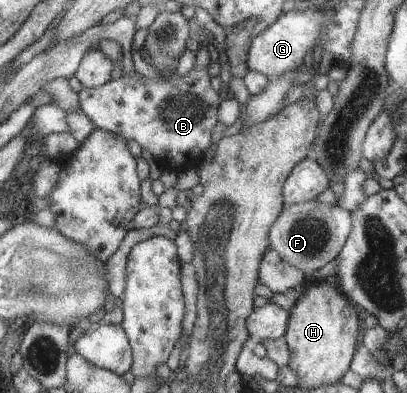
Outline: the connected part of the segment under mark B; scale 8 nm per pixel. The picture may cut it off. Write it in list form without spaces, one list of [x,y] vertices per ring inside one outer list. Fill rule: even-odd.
[[[192,67],[183,77],[159,74],[157,79],[147,79],[131,68],[124,70],[123,75],[115,81],[107,81],[95,88],[81,89],[77,93],[81,112],[93,122],[95,128],[123,137],[126,142],[135,141],[141,149],[151,154],[162,171],[179,175],[186,170],[197,169],[211,145],[211,133],[218,122],[216,112],[221,101],[218,93],[210,87],[207,67]]]

